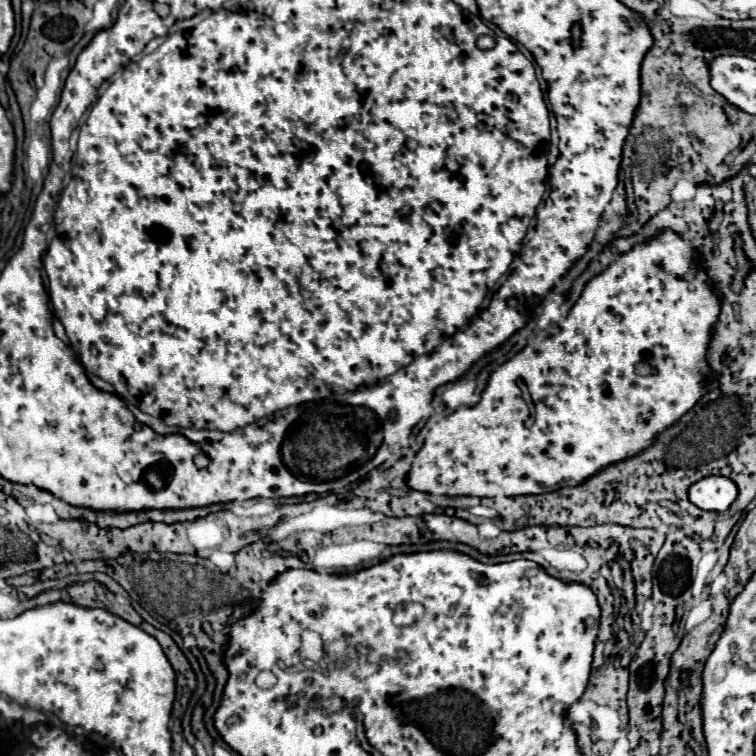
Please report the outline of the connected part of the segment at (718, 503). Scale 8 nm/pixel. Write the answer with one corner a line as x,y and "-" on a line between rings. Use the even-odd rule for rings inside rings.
706,476
690,486
688,496
690,496
690,502
702,510
724,512
736,500
738,488
726,476

